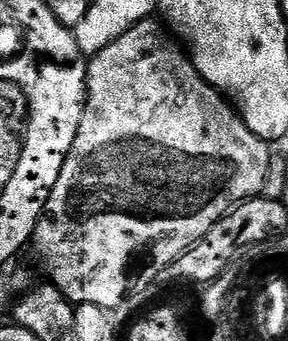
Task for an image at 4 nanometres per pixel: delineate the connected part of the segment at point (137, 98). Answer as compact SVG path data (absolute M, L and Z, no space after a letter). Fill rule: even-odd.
M159 20L139 21L126 35L114 39L110 47L91 54L88 66L88 98L84 100L82 123L78 127L78 135L68 153L66 163L62 167L62 175L58 175L58 183L54 183L52 193L44 208L44 215L36 225L34 245L40 256L40 265L48 272L48 277L55 288L62 291L66 300L77 305L97 305L109 311L117 311L127 301L135 299L139 293L153 288L158 271L162 267L170 267L194 243L198 243L218 223L221 217L235 209L242 201L257 196L268 177L268 164L272 157L268 154L269 142L260 140L258 135L246 127L246 123L213 85L207 85L192 65L192 58L174 40L173 34Z

